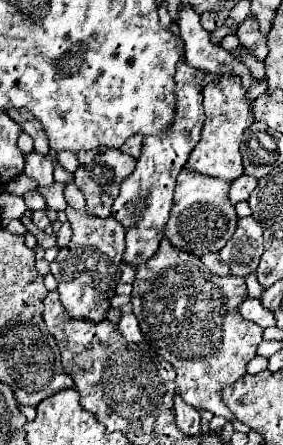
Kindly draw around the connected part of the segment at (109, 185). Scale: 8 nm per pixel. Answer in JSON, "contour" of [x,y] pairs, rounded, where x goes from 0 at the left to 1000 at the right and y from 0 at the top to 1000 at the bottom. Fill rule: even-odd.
{"contour":[[[332,333],[311,342],[276,342],[276,360],[283,360],[283,378],[261,387],[261,409],[304,445],[311,481],[346,485],[346,490],[382,490],[389,463],[424,431],[424,413],[438,400],[452,400],[466,391],[481,360],[466,351],[431,346],[424,337],[396,337],[396,333]]]}

